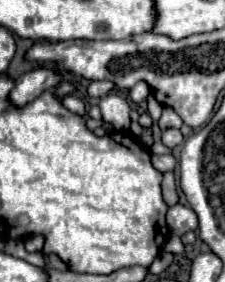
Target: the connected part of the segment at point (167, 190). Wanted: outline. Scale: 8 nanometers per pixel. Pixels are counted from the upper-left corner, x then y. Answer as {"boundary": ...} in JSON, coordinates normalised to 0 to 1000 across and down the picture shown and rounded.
{"boundary":[[[738,613],[729,642],[720,642],[720,691],[729,713],[764,734],[791,720],[791,670],[782,670],[782,635],[773,613]]]}

